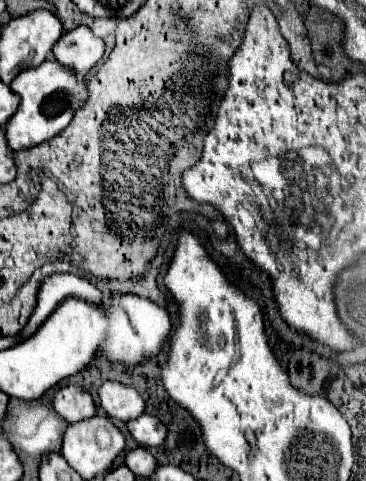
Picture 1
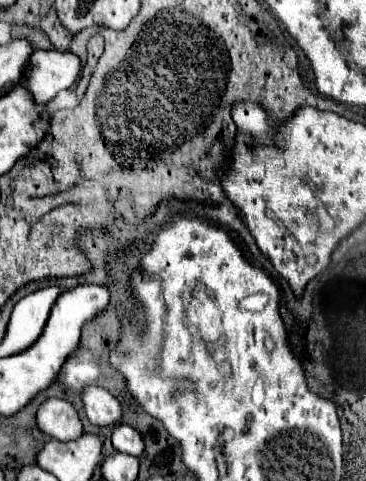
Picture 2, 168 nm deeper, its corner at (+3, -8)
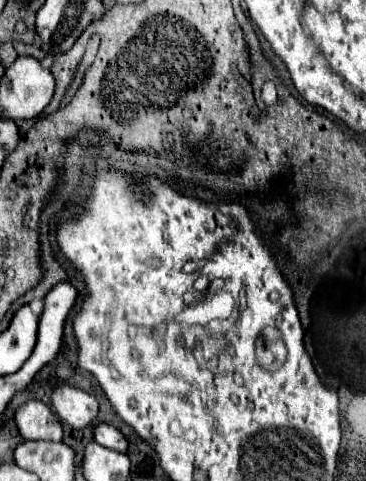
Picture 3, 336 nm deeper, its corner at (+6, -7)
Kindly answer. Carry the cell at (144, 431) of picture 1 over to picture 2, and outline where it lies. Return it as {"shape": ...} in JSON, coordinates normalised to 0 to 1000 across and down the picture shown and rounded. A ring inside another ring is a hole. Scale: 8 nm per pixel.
{"shape":[[[328,881],[311,890],[306,898],[306,927],[322,940],[355,944],[355,948],[383,948],[393,936],[393,919],[388,906],[350,881]]]}

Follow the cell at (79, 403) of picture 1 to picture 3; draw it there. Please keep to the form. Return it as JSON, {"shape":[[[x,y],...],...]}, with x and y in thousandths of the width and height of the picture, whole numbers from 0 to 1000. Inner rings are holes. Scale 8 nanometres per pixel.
{"shape":[[[107,830],[63,838],[41,854],[41,879],[57,896],[57,909],[85,917],[172,917],[178,904],[150,854]]]}

